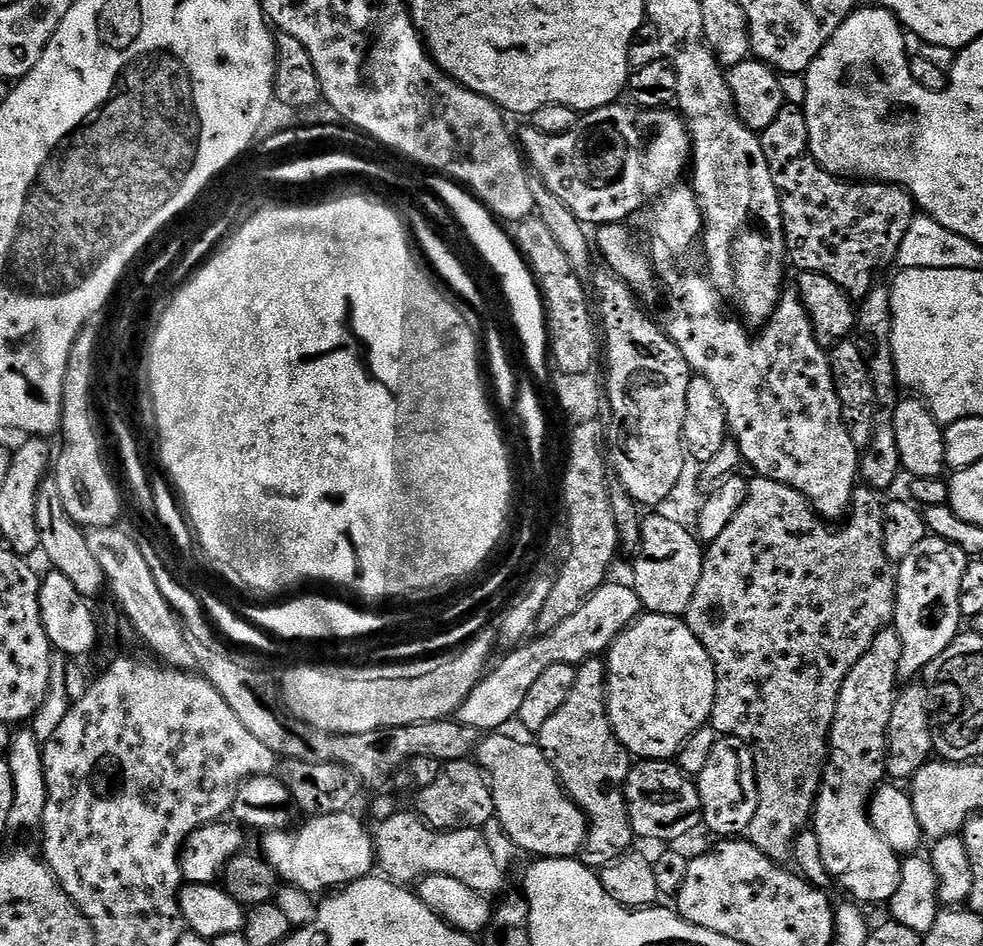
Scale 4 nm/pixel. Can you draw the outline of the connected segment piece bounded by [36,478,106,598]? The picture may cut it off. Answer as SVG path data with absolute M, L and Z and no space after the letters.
M45 479L40 486L36 503L36 521L40 535L39 551L44 552L45 558L52 563L51 567L64 574L67 581L74 586L74 589L78 590L78 594L84 597L93 598L100 591L104 592L106 579L102 567L93 557L93 553L89 551L85 529L75 524L70 518L70 514L66 514L66 506L62 506L62 493L58 490L55 479Z

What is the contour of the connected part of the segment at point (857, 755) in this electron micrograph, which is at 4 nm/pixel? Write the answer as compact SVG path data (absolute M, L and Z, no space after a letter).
M885 630L877 634L870 650L862 654L850 670L846 682L840 691L838 706L832 723L832 735L828 750L829 761L824 770L824 779L821 781L820 793L816 796L814 809L814 831L817 834L818 846L821 847L822 862L829 877L836 878L837 882L849 892L853 901L861 905L884 904L897 899L900 895L902 882L901 857L874 830L870 815L870 805L874 793L881 784L885 783L888 771L888 727L892 707L896 705L898 695L898 681L900 680L900 663L902 662L902 642L895 630Z

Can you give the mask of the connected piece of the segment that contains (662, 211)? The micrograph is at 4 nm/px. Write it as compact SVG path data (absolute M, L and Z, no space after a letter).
M677 186L665 192L651 205L651 212L650 259L659 283L668 287L668 337L676 343L678 350L682 350L693 373L706 378L706 382L718 390L718 398L722 398L726 410L731 439L740 447L743 463L749 464L753 473L798 490L821 518L829 522L843 521L851 509L852 494L858 487L861 453L854 442L850 442L850 434L846 434L828 352L816 340L816 327L812 325L804 301L795 291L785 291L768 323L759 329L760 336L748 340L749 329L735 315L724 313L726 301L719 288L702 268L700 273L699 266L692 261L692 251L695 248L697 251L704 231L704 219L692 188Z

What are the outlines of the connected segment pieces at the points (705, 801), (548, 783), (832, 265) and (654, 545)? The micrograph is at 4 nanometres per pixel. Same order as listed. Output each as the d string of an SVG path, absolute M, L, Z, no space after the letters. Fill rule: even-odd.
M720 736L710 759L698 778L704 819L703 827L709 828L716 838L740 838L747 833L754 814L758 811L758 786L756 785L756 763L752 749L738 738Z
M488 734L479 741L475 763L484 769L496 807L495 819L504 832L532 858L566 860L579 857L588 837L588 817L568 797L556 771L546 762L539 743L523 744L512 736Z
M786 106L782 110L778 110L778 118L774 118L774 122L770 122L770 126L766 126L766 130L759 133L762 142L762 154L766 154L766 166L770 166L770 175L774 177L774 186L780 195L780 205L782 206L782 214L784 215L784 243L786 245L787 255L797 264L800 272L817 272L826 278L830 278L830 282L834 282L853 301L860 302L877 287L878 280L876 275L883 268L893 267L897 263L899 254L899 246L906 237L907 230L914 216L917 215L918 209L912 203L912 197L908 194L907 188L897 188L894 184L878 184L875 182L845 182L841 177L831 176L824 167L821 166L812 156L812 152L808 149L808 127L806 126L806 118L804 117L803 107Z
M650 512L641 519L640 543L630 584L639 596L641 607L651 615L687 615L704 565L701 541L677 523Z

